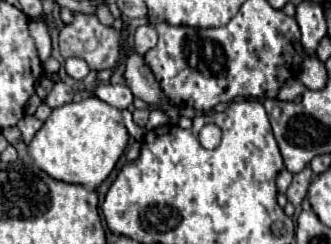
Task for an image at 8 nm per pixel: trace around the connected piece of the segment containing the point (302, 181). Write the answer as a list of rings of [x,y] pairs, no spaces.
[[[306,166],[300,174],[296,174],[294,176],[294,180],[292,180],[292,184],[290,184],[290,188],[288,188],[288,192],[286,192],[286,196],[288,196],[288,200],[294,204],[294,206],[300,206],[300,202],[306,198],[306,194],[308,194],[308,186],[310,186],[310,182],[312,182],[312,170]]]

